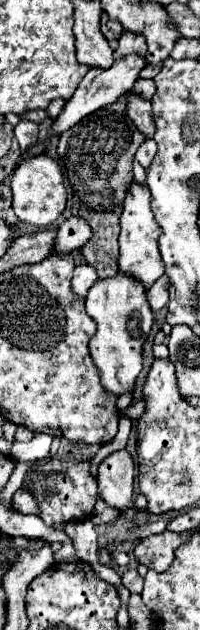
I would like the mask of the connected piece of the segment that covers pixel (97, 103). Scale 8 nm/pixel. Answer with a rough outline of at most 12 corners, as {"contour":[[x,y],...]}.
{"contour":[[145,58],[89,70],[53,120],[61,136],[87,114],[117,102],[139,78]]}

